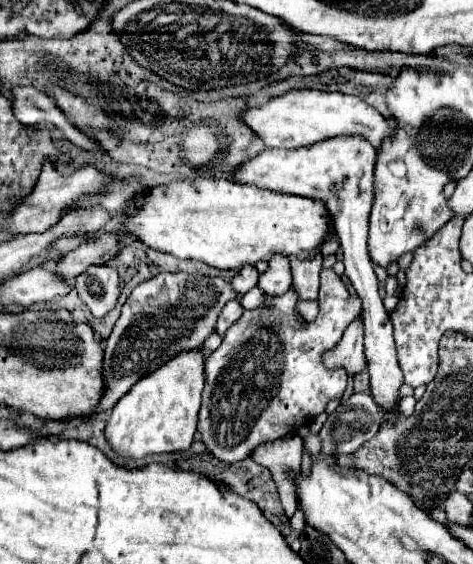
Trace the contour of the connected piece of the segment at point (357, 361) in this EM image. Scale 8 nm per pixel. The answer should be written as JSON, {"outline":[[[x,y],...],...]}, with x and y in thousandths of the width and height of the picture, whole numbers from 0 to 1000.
{"outline":[[[765,566],[732,583],[715,612],[689,622],[681,644],[689,654],[727,654],[736,665],[757,665],[770,658],[774,633],[765,626]]]}

